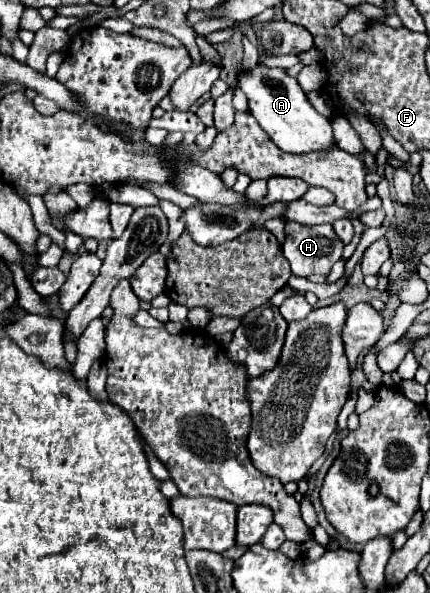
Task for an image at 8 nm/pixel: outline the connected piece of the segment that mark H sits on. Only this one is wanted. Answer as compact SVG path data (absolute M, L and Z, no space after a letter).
M285 223L283 251L291 263L291 273L299 277L327 275L331 267L341 259L343 241L337 239L329 223L311 227Z

